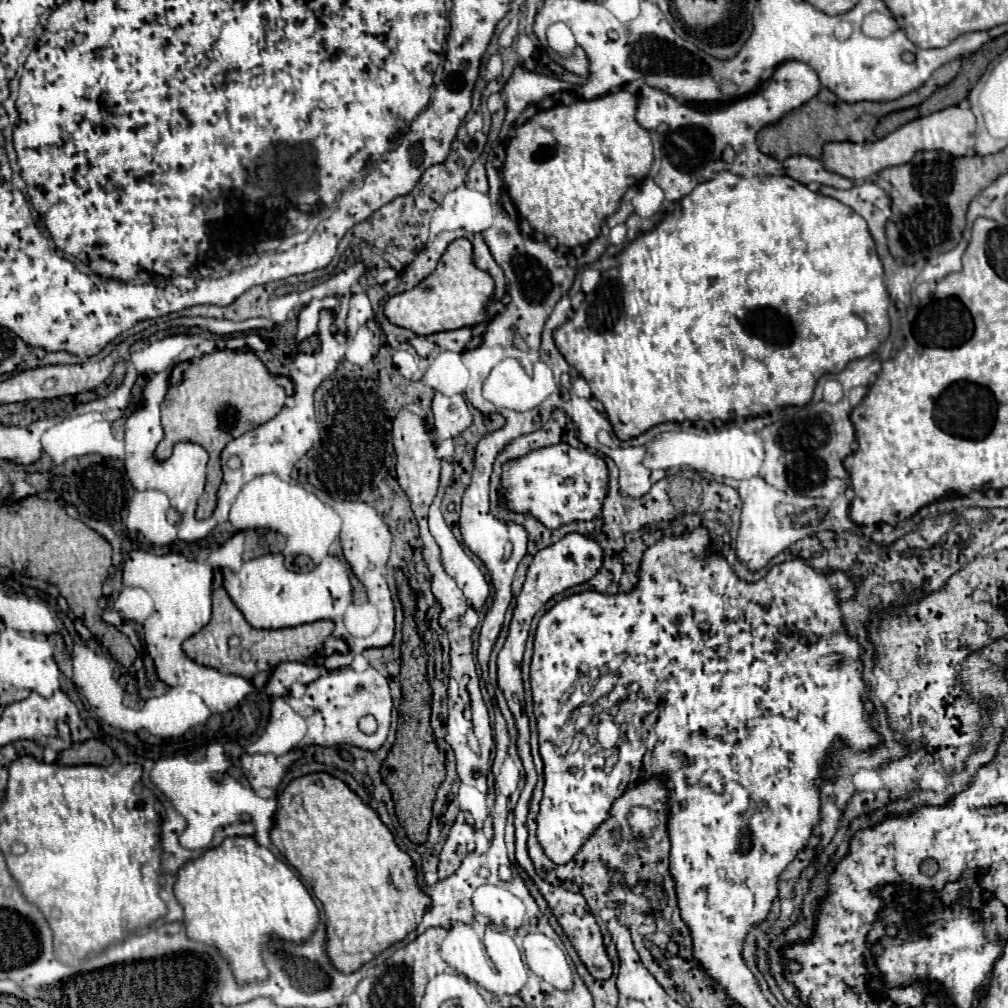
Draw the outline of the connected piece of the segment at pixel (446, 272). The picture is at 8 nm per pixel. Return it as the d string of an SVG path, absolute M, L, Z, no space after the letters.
M468 238L454 240L442 254L436 270L412 290L388 298L384 304L386 318L400 328L408 328L418 336L444 330L476 326L488 318L486 306L494 294L494 280L488 272L476 268L472 260L472 242Z

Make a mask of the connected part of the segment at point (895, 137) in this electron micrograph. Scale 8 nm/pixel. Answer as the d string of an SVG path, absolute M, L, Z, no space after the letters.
M950 106L950 108L944 108L930 116L916 118L876 142L864 142L864 144L828 142L824 146L822 164L826 170L846 176L852 182L864 182L866 178L872 178L874 174L878 174L884 168L910 162L912 156L920 150L944 150L952 156L966 156L968 150L974 148L974 130L976 130L976 118L974 118L972 110L962 108L962 106Z

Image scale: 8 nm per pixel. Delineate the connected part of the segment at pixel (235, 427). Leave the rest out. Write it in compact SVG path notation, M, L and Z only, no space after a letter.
M216 350L202 356L184 372L182 384L168 390L170 404L162 406L164 444L172 448L178 442L194 442L210 454L206 488L196 508L198 520L212 516L216 508L216 492L222 482L222 448L236 436L242 436L244 432L274 418L284 408L284 400L293 393L294 386L289 377L270 374L252 352L232 350Z

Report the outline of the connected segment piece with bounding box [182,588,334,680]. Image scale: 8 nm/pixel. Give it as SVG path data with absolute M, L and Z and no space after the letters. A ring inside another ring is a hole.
M218 588L212 596L212 620L198 634L190 636L182 648L190 660L202 666L216 668L222 674L236 674L246 680L252 680L258 672L270 674L280 662L310 660L322 648L324 640L332 634L332 630L334 630L334 624L330 620L318 620L318 622L310 622L294 628L280 628L280 630L256 630L246 622L246 618L234 606L226 590ZM232 636L240 638L238 648L228 646L228 640Z

